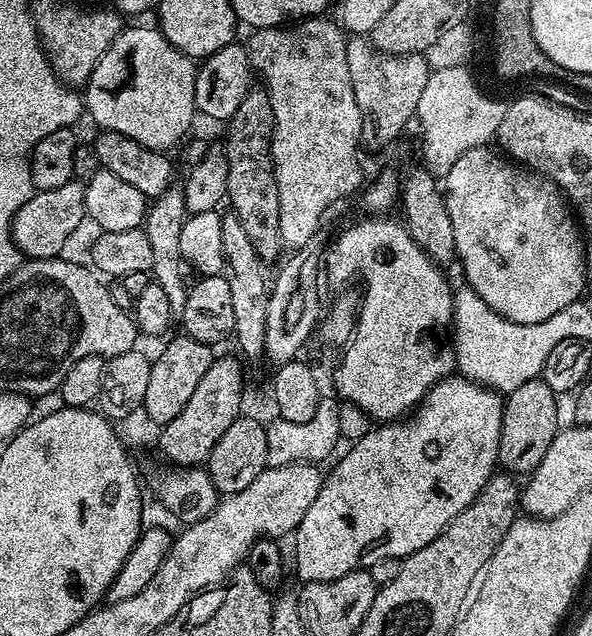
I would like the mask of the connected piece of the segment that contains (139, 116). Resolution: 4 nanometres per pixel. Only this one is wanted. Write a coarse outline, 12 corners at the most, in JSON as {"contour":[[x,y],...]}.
{"contour":[[127,26],[84,85],[101,130],[169,152],[196,119],[195,60]]}

